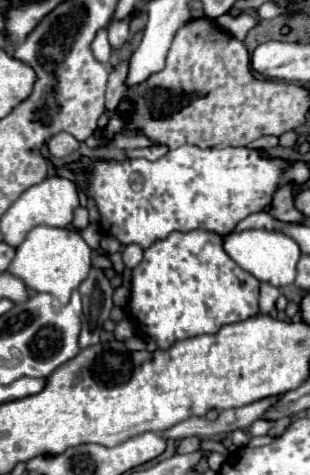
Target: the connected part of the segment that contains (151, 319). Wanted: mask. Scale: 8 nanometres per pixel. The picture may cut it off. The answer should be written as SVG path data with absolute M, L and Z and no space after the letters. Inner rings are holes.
M197 229L189 233L171 233L163 241L155 241L145 249L143 261L133 269L131 297L125 307L129 319L149 333L161 349L167 349L173 341L189 339L203 333L217 333L223 325L249 319L257 313L259 301L259 281L243 271L225 251L219 235Z

